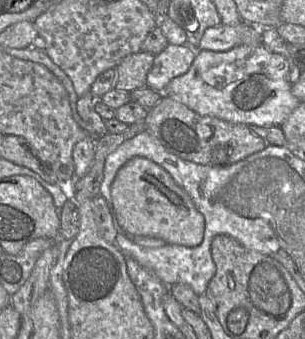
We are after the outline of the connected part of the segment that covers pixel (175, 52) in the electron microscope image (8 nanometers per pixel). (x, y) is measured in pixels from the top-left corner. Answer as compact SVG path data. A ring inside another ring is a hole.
M168 44L159 54L155 55L152 68L146 77L146 86L157 92L164 92L169 82L178 76L185 74L196 57L196 49L189 45Z

